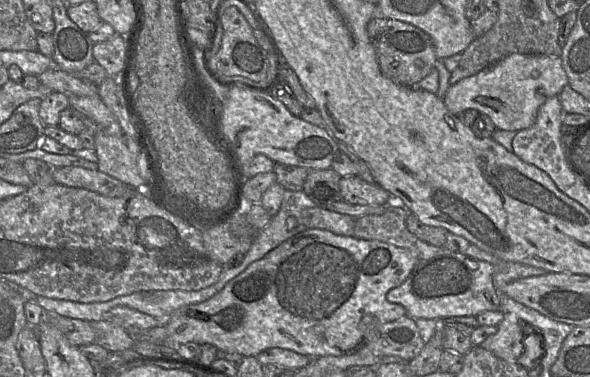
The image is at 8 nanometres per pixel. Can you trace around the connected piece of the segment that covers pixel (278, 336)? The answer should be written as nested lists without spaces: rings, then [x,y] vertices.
[[[306,229],[252,262],[208,300],[173,312],[166,319],[167,343],[163,344],[209,343],[244,357],[256,357],[271,348],[287,349],[310,357],[350,355],[362,348],[382,324],[408,316],[402,305],[387,300],[387,294],[407,279],[418,262],[409,249],[386,242]]]

